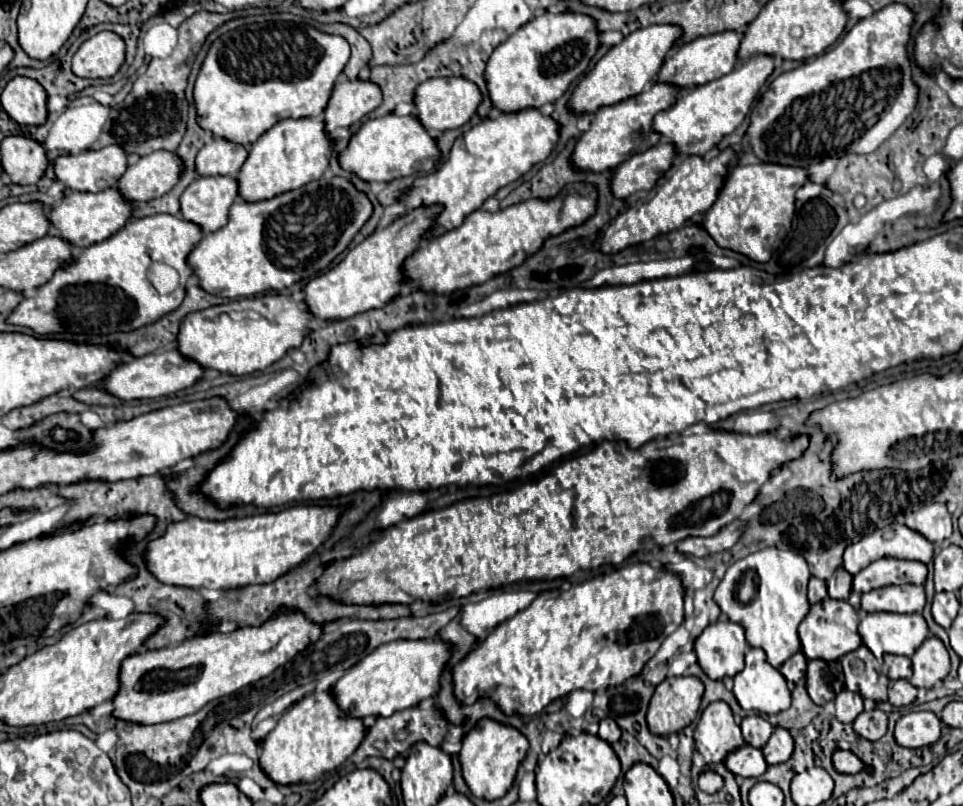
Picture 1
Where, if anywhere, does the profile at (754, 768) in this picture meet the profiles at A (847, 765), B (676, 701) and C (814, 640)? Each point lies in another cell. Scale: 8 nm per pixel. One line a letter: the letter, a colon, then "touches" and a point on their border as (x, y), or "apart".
A: apart
B: apart
C: apart

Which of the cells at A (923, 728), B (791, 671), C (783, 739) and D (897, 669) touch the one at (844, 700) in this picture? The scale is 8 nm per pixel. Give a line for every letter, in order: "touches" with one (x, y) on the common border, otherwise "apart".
A: apart
B: apart
C: apart
D: apart

